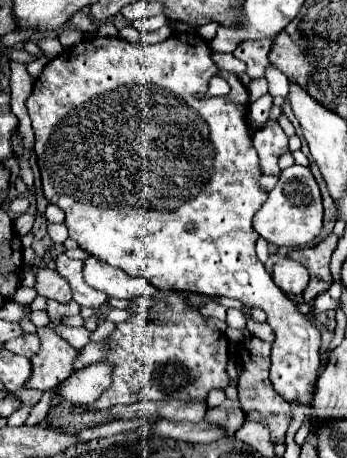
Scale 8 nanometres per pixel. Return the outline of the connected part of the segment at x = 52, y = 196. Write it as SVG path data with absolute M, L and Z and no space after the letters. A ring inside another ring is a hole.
M173 33L167 41L161 41L157 45L139 45L139 43L129 43L119 37L95 37L95 39L85 39L75 47L65 49L61 55L51 59L41 75L35 79L33 93L25 101L27 113L31 117L31 125L35 131L35 155L37 155L37 165L41 171L41 181L43 181L43 193L49 203L55 203L61 207L67 215L65 225L69 229L69 237L79 243L81 249L85 249L89 255L123 269L131 277L143 277L151 285L163 291L189 291L189 293L199 293L207 295L213 299L219 297L231 297L237 299L245 305L261 307L267 313L267 323L275 331L275 343L271 351L271 383L281 393L291 407L301 407L309 409L309 401L313 397L315 381L321 369L319 363L319 345L321 345L321 335L319 329L299 313L297 305L277 289L273 283L271 275L265 271L263 263L255 255L255 243L257 243L257 233L251 225L253 215L261 209L265 203L267 193L257 187L257 179L261 177L259 171L259 157L257 151L253 149L251 143L251 129L247 125L247 111L249 111L249 93L245 85L237 79L237 75L219 71L211 59L211 47L207 45L205 39L201 39L197 33ZM213 75L221 75L229 81L231 91L225 97L205 97L209 79Z

